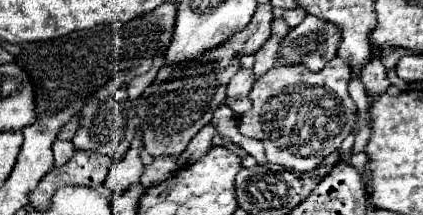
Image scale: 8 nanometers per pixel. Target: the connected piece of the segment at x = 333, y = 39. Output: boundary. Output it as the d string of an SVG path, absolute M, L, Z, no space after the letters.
M307 16L297 28L291 28L287 38L281 42L281 56L287 62L307 66L309 70L321 70L337 56L339 38L339 26Z

